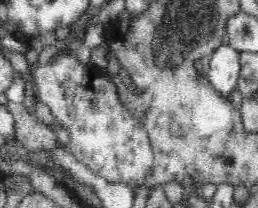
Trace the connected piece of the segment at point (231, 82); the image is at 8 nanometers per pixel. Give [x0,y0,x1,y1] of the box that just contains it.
[207,41,241,96]

